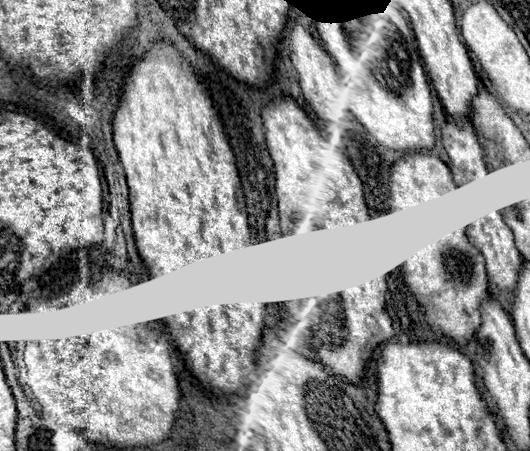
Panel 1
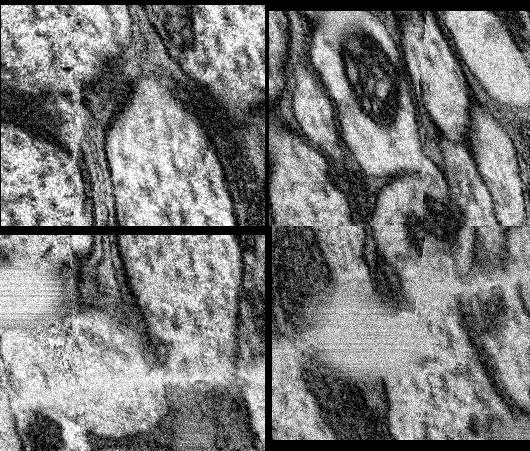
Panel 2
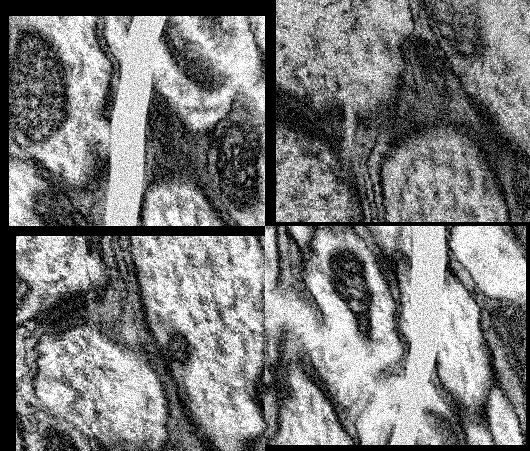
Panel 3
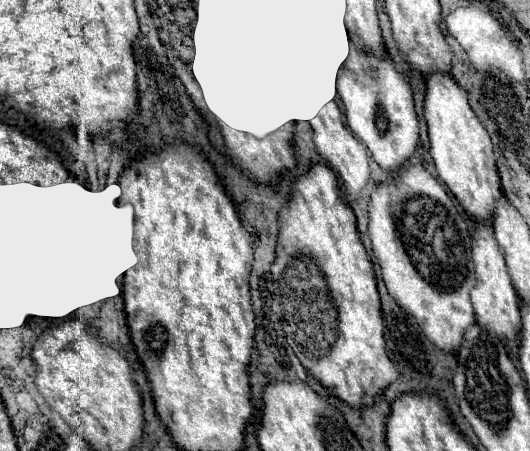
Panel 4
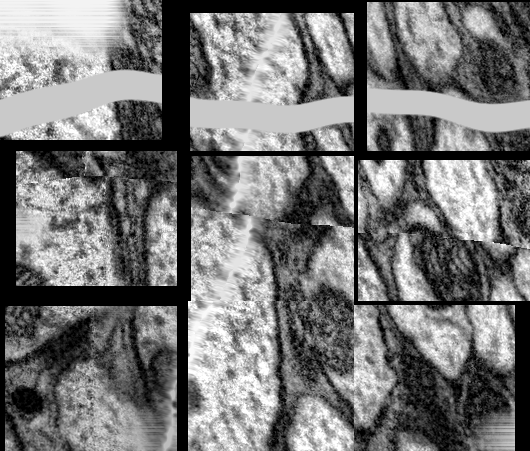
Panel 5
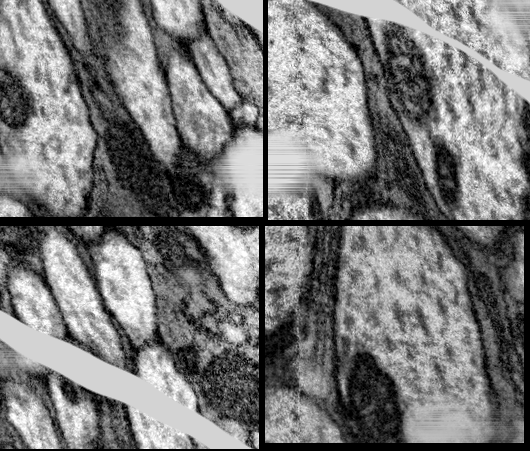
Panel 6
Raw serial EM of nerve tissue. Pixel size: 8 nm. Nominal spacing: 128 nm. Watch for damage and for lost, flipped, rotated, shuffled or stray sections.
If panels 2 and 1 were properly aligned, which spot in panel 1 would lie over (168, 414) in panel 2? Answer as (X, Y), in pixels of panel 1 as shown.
(170, 432)

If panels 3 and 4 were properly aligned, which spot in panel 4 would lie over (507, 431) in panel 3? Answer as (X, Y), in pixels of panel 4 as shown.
(510, 217)

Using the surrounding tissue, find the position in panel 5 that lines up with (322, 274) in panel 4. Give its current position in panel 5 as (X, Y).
(349, 293)

